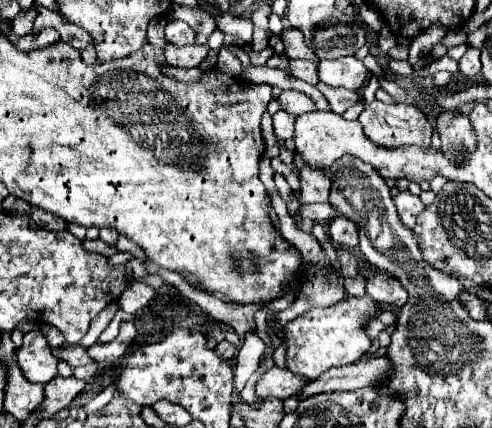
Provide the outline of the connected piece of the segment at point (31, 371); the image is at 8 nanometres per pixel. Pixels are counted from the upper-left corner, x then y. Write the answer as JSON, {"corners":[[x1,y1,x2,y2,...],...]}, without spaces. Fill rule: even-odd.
{"corners":[[31,331,23,335,23,347,17,351,17,365,27,381,49,383,57,377,57,359,41,331]]}

